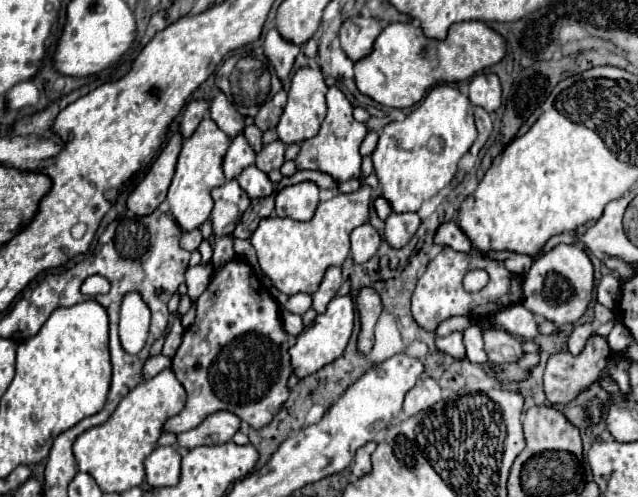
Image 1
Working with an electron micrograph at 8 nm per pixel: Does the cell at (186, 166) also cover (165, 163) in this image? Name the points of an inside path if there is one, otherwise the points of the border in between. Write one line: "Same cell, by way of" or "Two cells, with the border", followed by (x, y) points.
Two cells, with the border (166, 200), (166, 196), (175, 174), (176, 164), (184, 140)

